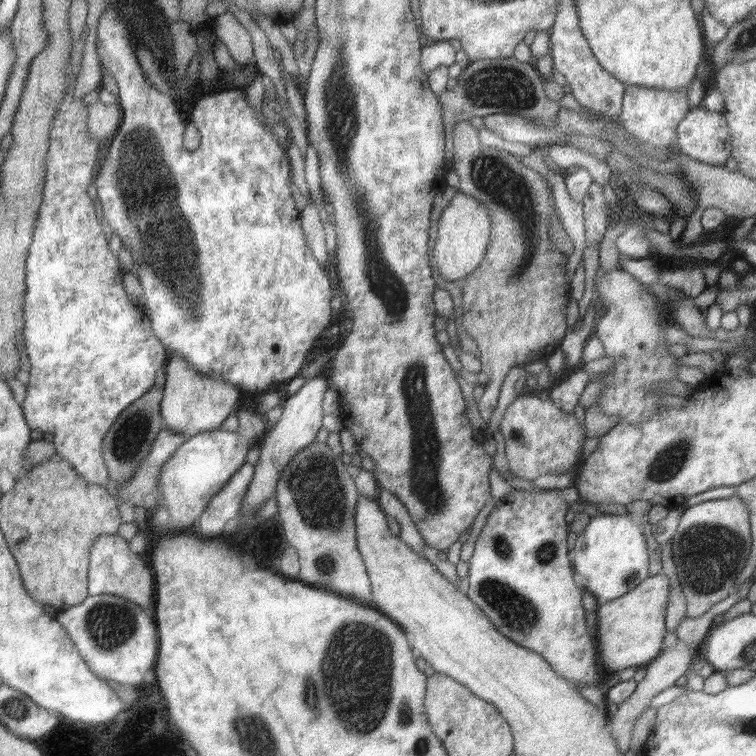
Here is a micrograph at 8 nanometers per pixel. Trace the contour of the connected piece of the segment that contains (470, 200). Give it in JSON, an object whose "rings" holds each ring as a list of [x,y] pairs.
{"rings":[[[458,192],[442,217],[434,250],[435,261],[443,279],[456,282],[480,268],[491,244],[491,228],[491,215],[484,202],[466,192]]]}

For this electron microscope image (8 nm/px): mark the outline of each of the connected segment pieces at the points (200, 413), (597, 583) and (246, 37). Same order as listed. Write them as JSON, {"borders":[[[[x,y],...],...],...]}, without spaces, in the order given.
{"borders":[[[[172,354],[167,368],[167,386],[162,411],[166,427],[189,438],[197,434],[218,430],[224,427],[224,422],[234,416],[238,409],[243,389],[228,380],[216,380],[214,376],[197,372],[179,354]]],[[[599,513],[590,517],[590,522],[578,533],[571,553],[574,570],[577,576],[588,580],[588,591],[596,596],[599,605],[620,598],[649,577],[650,562],[643,527],[638,517],[630,514]]],[[[234,14],[218,15],[216,32],[220,39],[228,46],[233,58],[242,66],[250,66],[254,56],[255,42],[252,33],[243,22]]]]}

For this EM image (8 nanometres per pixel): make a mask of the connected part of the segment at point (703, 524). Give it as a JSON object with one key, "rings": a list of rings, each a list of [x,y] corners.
{"rings":[[[736,494],[686,507],[671,540],[672,556],[687,602],[687,618],[697,619],[732,594],[752,548],[750,512]]]}

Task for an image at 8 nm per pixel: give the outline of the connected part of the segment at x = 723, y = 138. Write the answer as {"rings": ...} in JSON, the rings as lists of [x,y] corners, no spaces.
{"rings":[[[693,107],[677,128],[678,148],[706,164],[723,166],[732,152],[732,134],[723,113]]]}

